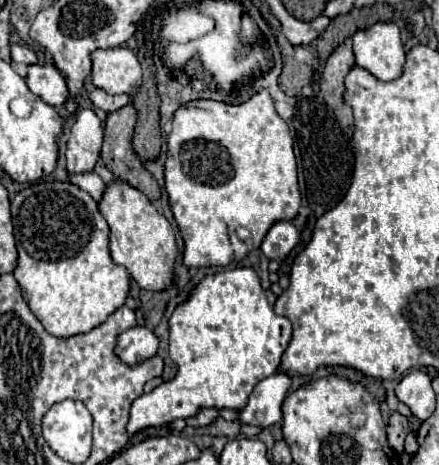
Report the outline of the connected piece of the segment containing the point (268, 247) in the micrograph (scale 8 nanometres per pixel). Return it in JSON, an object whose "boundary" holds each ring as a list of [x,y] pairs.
{"boundary":[[[278,221],[266,233],[260,249],[268,259],[286,259],[288,253],[296,247],[296,243],[298,243],[296,227],[290,221]]]}

